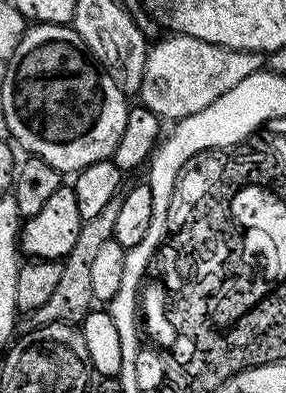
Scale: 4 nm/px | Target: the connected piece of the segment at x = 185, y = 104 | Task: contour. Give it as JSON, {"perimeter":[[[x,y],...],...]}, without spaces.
{"perimeter":[[[171,33],[170,38],[149,47],[144,64],[144,80],[140,91],[140,102],[156,112],[163,120],[187,118],[220,100],[224,92],[236,88],[240,80],[263,69],[261,53],[238,50],[220,44],[210,44],[208,40],[196,40],[196,36]]]}

